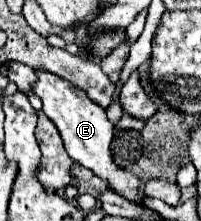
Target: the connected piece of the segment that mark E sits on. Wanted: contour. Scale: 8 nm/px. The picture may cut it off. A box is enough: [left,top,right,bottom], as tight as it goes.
[31,69,141,203]

